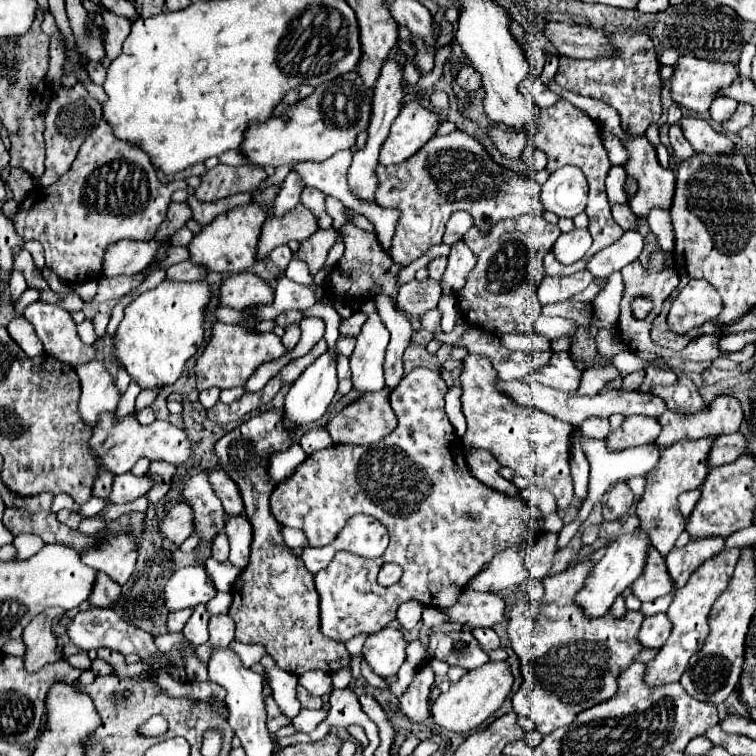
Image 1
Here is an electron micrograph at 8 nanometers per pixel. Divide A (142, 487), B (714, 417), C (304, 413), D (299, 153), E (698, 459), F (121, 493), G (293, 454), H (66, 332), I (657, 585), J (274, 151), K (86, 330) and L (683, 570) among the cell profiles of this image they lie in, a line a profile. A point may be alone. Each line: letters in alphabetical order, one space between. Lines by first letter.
A F
B
C
D J
E
G
H
I
K
L

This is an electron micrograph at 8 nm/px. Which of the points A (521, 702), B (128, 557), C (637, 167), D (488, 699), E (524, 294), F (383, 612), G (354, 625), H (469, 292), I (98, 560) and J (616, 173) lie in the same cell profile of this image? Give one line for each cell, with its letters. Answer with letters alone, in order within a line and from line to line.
A
B I
C
D
E H
F G
J

